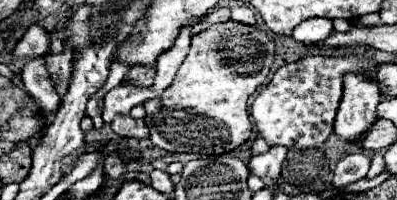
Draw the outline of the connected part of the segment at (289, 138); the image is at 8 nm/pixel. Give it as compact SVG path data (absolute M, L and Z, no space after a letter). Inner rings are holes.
M305 55L293 63L285 63L283 67L279 67L251 105L251 117L259 137L263 137L269 147L283 145L287 149L307 149L321 145L333 133L333 121L343 93L343 75L347 73L365 75L369 81L375 79L375 83L381 85L377 79L377 63L359 55Z

